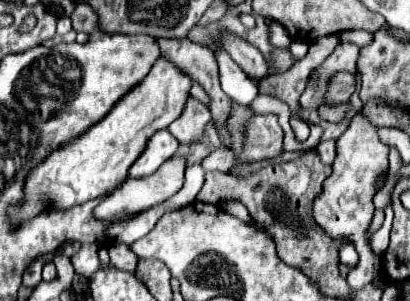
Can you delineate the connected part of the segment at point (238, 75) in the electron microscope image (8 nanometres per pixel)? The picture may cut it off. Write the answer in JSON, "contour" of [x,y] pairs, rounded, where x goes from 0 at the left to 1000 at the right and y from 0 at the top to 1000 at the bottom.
{"contour":[[[534,153],[520,159],[520,186],[534,219],[534,266],[539,266],[539,299],[568,326],[578,346],[612,346],[617,326],[627,319],[627,286],[632,266],[612,266],[578,213],[568,213],[563,186],[539,166]]]}

